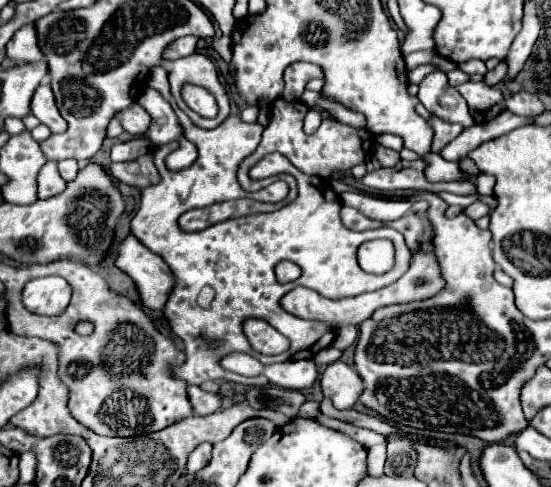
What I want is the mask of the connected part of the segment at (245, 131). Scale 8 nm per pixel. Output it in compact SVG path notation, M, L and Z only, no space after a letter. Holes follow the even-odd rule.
M174 103L174 111L178 117L178 123L182 127L182 135L190 139L198 147L198 159L192 167L182 171L168 171L164 165L164 159L168 153L172 153L178 143L172 141L168 145L158 145L152 149L154 165L160 171L160 183L154 187L140 189L142 203L130 223L132 235L146 245L152 253L160 255L172 275L174 275L174 289L162 309L170 331L182 339L186 363L176 369L176 377L184 379L190 385L202 385L204 381L214 379L226 379L232 383L242 385L266 385L266 377L240 377L236 373L228 373L222 367L218 367L218 359L222 359L226 353L242 351L252 357L256 357L260 363L280 363L288 359L300 359L302 355L312 355L314 345L320 343L322 349L326 349L332 339L334 331L328 329L322 323L300 319L288 311L282 309L280 299L292 291L296 285L304 285L308 289L314 289L316 293L324 297L350 297L366 291L376 291L386 285L396 283L410 265L410 249L408 249L402 233L398 233L392 227L380 227L370 231L350 231L340 221L340 199L338 195L324 183L298 171L286 157L280 153L270 153L262 157L252 169L250 175L278 175L278 173L290 173L296 175L298 181L298 197L290 205L282 207L274 213L256 213L246 215L240 219L228 219L222 223L216 223L204 231L198 233L186 233L178 227L178 217L184 211L190 211L194 207L204 207L204 203L222 203L230 199L248 197L254 201L270 201L266 199L268 189L258 193L246 193L238 179L236 171L238 165L254 153L254 149L260 143L262 127L258 123L244 123L238 115L226 117L226 121L216 129L198 129L192 125L188 115L178 109ZM372 239L390 239L394 241L396 254L394 269L383 275L370 275L358 267L358 247ZM278 261L292 261L300 265L302 277L292 283L278 283L274 275L274 267ZM246 319L268 319L268 323L280 331L290 341L290 349L280 355L262 355L254 351L244 335L244 321Z

